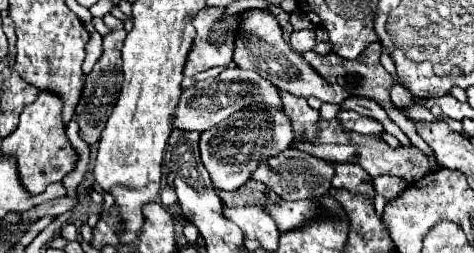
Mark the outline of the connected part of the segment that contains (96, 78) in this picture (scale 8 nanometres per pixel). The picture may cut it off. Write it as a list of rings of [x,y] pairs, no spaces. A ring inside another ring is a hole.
[[[117,29],[117,31],[103,35],[103,55],[85,79],[85,89],[83,89],[83,97],[77,105],[77,113],[79,113],[79,135],[89,145],[97,143],[97,139],[105,127],[105,121],[109,117],[109,111],[113,109],[117,95],[121,91],[121,83],[123,83],[123,79],[121,79],[121,47],[123,47],[125,35],[127,35],[125,29]]]

